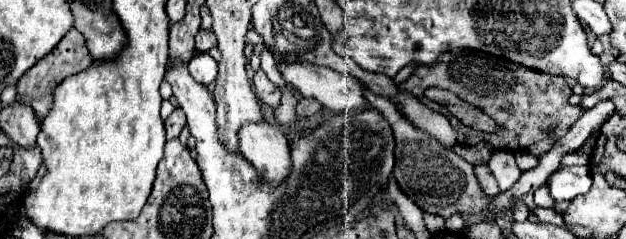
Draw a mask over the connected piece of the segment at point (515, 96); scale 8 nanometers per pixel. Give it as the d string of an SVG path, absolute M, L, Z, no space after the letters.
M461 48L445 52L433 64L419 66L405 82L399 84L399 88L415 94L417 98L425 98L423 92L429 86L441 86L455 92L461 100L475 104L487 116L499 122L501 126L499 134L493 136L481 134L483 140L491 144L495 152L501 150L511 150L513 154L527 152L533 154L535 158L541 158L583 116L581 104L577 106L569 104L571 88L563 76L537 72L533 68L479 50Z

